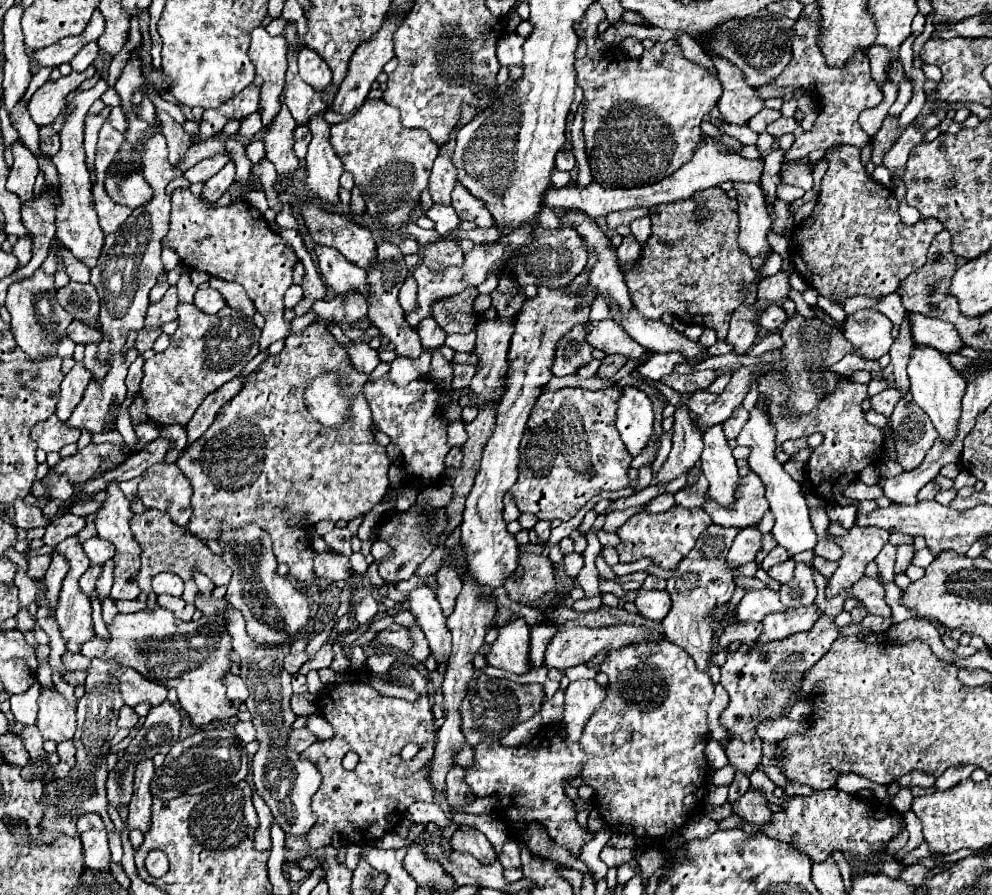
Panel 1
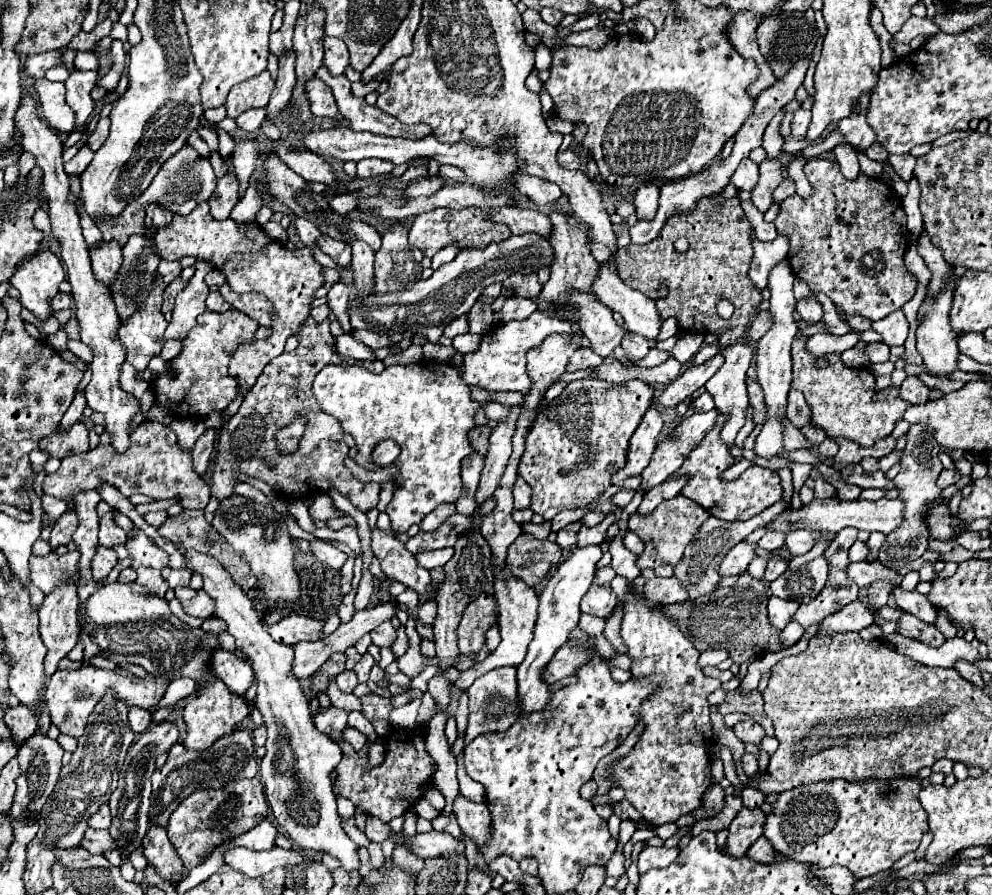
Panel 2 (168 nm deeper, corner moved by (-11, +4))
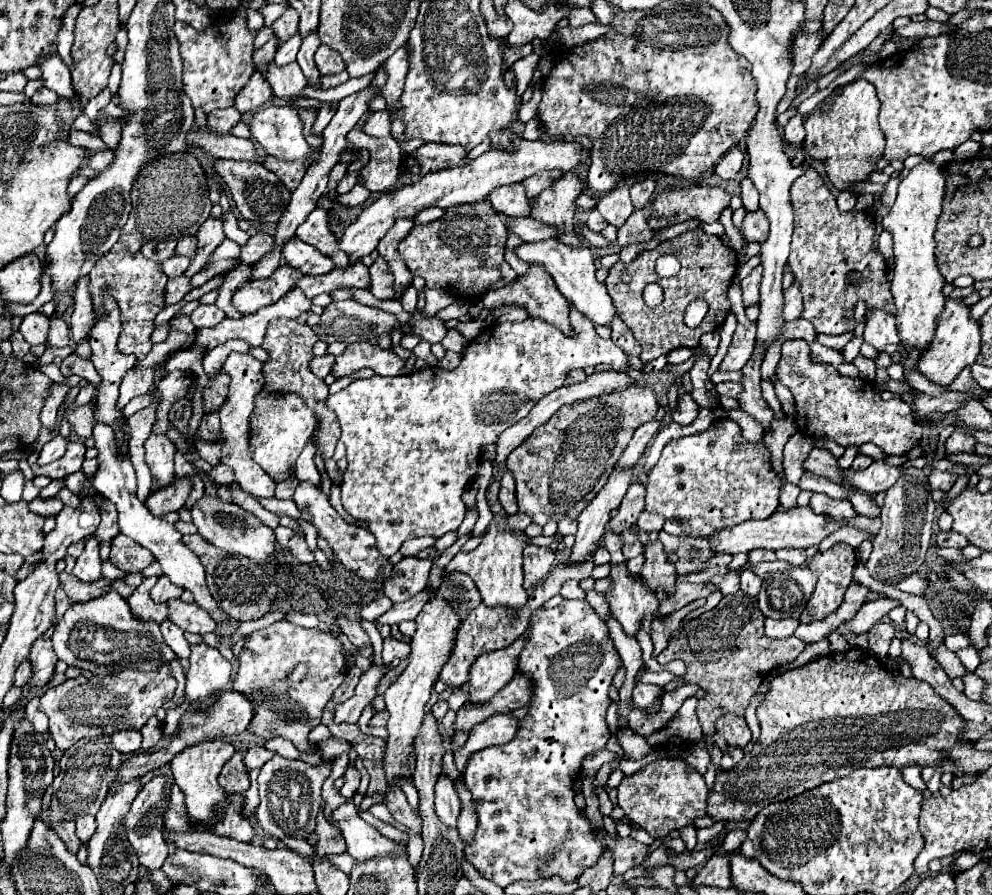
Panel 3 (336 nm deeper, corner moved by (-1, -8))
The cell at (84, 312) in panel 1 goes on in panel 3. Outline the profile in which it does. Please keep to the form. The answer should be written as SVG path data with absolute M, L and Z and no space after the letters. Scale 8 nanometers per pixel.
M33 312L29 316L23 318L19 332L23 334L23 338L35 346L35 344L45 344L47 342L47 330L49 330L49 316L41 314L41 312Z

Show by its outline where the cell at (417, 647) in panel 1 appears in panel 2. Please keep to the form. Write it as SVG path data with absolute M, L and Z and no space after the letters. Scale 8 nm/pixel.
M405 590L405 592L397 596L399 603L406 604L407 613L410 614L410 610L413 610L419 603L419 595L413 590Z

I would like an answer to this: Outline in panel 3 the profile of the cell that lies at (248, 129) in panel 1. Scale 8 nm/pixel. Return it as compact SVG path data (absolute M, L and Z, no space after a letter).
M227 108L227 110L217 110L217 112L211 112L207 116L207 126L211 132L215 134L231 134L231 130L235 128L235 124L241 122L241 114L235 110L235 108Z

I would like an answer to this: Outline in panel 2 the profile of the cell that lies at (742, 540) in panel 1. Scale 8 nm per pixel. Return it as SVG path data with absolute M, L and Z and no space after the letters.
M749 542L735 544L735 548L731 548L727 552L727 556L719 562L719 576L739 576L739 574L743 574L747 570L747 566L751 564L751 560L757 556L755 546L757 544L749 544Z

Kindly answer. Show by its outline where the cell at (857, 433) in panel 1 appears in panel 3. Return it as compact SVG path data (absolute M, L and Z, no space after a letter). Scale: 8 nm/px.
M785 340L781 348L781 360L777 364L777 380L787 386L797 406L797 426L811 438L829 438L839 446L861 446L873 442L887 454L905 454L921 440L921 426L915 420L911 408L901 398L883 400L877 392L865 388L865 380L841 376L831 364L817 364L811 358L809 342Z

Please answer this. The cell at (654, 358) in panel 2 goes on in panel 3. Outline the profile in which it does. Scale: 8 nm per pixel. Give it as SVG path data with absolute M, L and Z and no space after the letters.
M571 306L571 326L575 336L565 336L555 326L527 318L525 322L505 322L487 326L463 352L463 360L455 370L425 368L407 376L379 376L369 380L353 380L337 394L329 394L325 406L333 410L341 424L341 442L347 446L347 468L341 482L341 500L345 510L369 522L369 530L377 538L383 556L393 556L401 544L417 536L443 536L459 528L465 516L461 494L475 478L481 446L493 444L497 436L525 418L537 400L557 390L569 370L607 364L613 370L629 370L629 360L611 340L597 336L595 326Z

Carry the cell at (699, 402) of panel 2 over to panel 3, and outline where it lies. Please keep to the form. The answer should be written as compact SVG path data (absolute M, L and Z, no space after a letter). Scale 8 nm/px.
M683 394L679 400L677 400L677 408L671 412L673 416L673 422L677 424L691 424L699 414L699 406L695 404L695 400L689 396L689 394Z

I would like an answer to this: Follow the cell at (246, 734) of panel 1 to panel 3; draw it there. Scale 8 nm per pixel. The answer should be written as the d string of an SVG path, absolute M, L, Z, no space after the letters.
M251 746L247 748L245 752L245 766L251 770L251 768L261 768L269 758L273 756L273 752L265 750L263 746Z

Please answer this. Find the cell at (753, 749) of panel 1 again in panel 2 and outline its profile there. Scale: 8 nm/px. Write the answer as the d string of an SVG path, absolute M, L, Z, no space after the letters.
M741 720L733 726L733 732L735 736L743 742L743 744L759 744L761 738L765 736L765 730L753 722L753 720Z

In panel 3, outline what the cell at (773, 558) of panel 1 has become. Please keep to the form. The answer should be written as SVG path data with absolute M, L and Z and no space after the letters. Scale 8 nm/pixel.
M777 550L775 552L777 554L777 558L779 560L785 560L785 562L789 562L789 564L793 564L793 566L801 566L803 562L805 562L805 550Z

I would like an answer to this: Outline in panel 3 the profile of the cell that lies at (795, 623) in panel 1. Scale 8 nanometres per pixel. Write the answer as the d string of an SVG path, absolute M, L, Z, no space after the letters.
M837 544L831 550L813 556L809 568L817 574L819 582L799 622L821 620L821 616L829 616L829 612L835 612L841 606L843 594L853 580L855 564L857 554L849 544Z

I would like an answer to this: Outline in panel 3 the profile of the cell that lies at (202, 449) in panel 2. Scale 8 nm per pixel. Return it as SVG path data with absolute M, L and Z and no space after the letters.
M189 476L175 478L173 484L169 484L163 490L157 490L153 496L149 496L145 506L155 516L163 516L167 512L177 512L185 504L185 500L189 498L191 490L193 490L193 482Z

